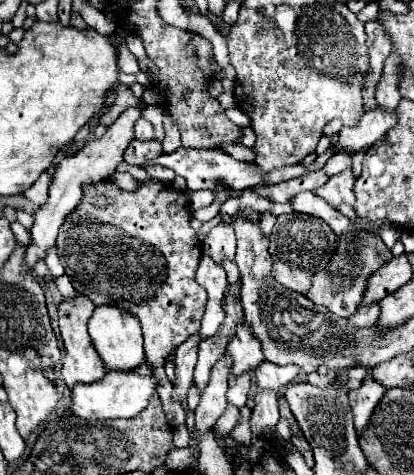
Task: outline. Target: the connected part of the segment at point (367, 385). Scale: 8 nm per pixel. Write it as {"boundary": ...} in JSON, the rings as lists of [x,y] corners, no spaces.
{"boundary":[[[371,373],[363,379],[359,389],[349,391],[349,401],[351,401],[353,413],[355,413],[355,429],[357,429],[357,433],[361,433],[367,427],[367,421],[369,421],[375,405],[379,403],[379,399],[385,395],[385,391],[387,389],[383,385],[379,385],[371,377]]]}

